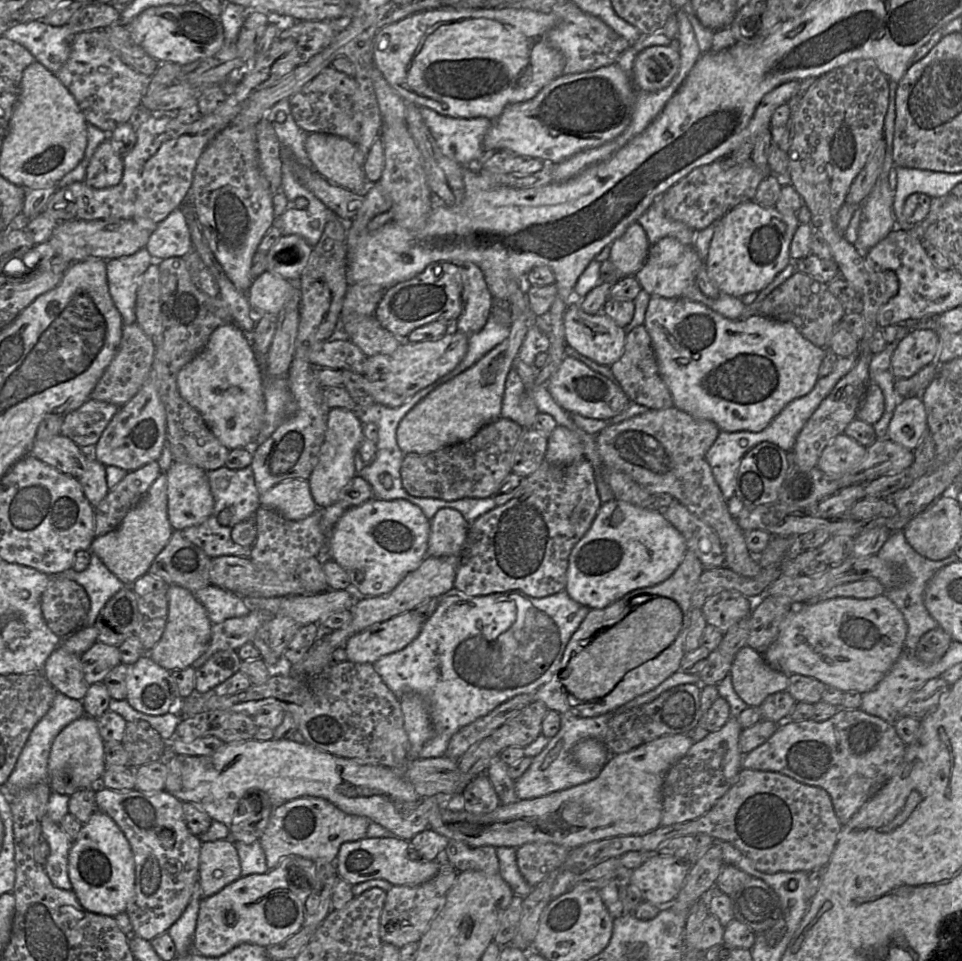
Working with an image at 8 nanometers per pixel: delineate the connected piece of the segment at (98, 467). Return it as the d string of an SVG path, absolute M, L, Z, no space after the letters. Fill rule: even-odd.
M87 456L83 473L77 477L84 495L93 509L104 499L109 491L105 467L105 465L97 461L94 457Z

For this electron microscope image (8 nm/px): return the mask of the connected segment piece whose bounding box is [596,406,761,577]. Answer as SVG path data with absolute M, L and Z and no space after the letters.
M676 407L654 410L637 415L615 425L609 425L596 435L596 446L605 466L629 475L636 483L651 494L667 493L686 506L694 515L710 526L721 541L725 556L724 566L735 573L753 577L761 570L756 565L754 556L747 548L745 532L739 527L727 506L710 465L706 461L706 453L718 437L718 426L706 419L695 418Z

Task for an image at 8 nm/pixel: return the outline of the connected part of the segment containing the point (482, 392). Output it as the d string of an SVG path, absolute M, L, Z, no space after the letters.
M518 282L509 284L509 304L512 322L509 336L472 367L440 385L411 409L400 422L396 440L406 455L428 454L446 446L465 442L485 425L500 417L505 383L520 346L532 324L527 294Z

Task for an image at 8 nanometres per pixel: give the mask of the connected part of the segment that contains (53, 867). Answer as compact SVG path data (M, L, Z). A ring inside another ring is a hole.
M45 814L41 820L41 837L50 847L45 870L54 886L72 890L68 874L69 852L73 844L71 839L60 827Z

